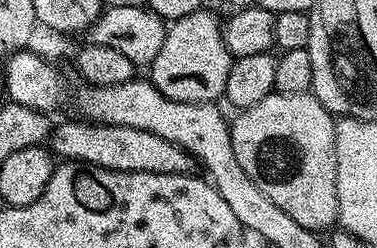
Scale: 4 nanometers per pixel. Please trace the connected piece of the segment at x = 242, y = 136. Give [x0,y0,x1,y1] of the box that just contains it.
[230,92,339,232]

